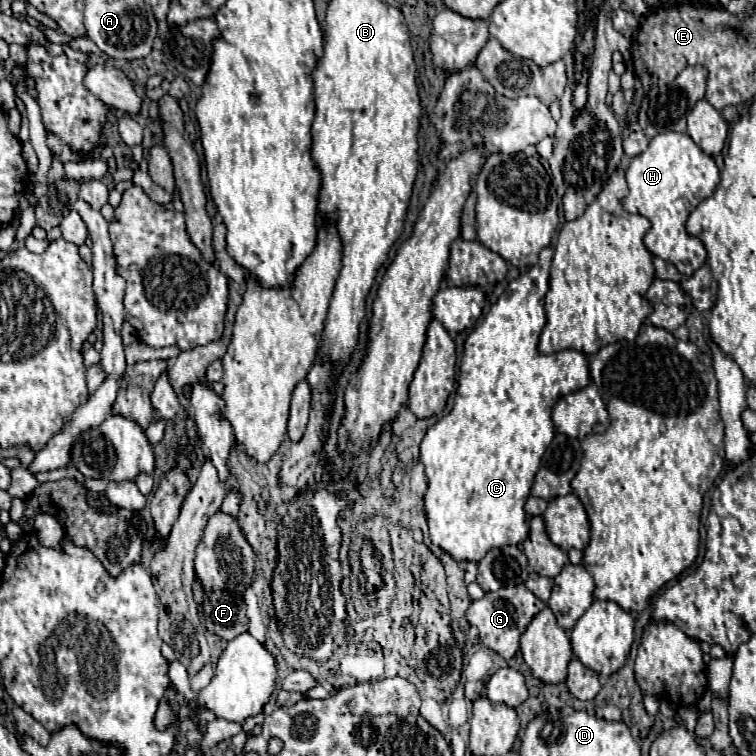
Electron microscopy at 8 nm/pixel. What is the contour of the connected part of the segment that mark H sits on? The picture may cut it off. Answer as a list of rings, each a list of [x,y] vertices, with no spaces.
[[[661,133],[651,139],[645,153],[631,159],[627,167],[629,195],[623,209],[639,213],[651,221],[651,231],[644,237],[645,247],[652,255],[671,261],[679,273],[691,277],[707,261],[705,245],[685,229],[689,213],[713,193],[719,183],[719,167],[687,133]]]

